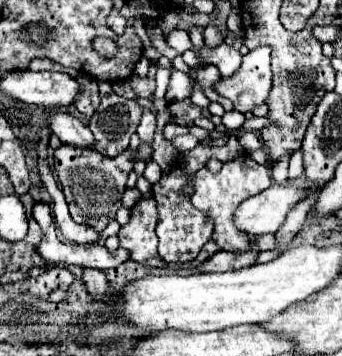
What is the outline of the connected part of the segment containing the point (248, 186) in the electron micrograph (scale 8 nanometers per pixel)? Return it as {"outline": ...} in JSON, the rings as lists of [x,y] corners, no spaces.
{"outline":[[[241,155],[233,161],[223,163],[223,169],[215,175],[207,169],[199,169],[193,175],[191,185],[195,187],[195,193],[191,195],[191,203],[215,221],[212,240],[217,244],[217,247],[223,251],[243,251],[243,249],[247,249],[249,237],[235,229],[231,217],[233,217],[233,213],[235,213],[235,209],[239,207],[241,201],[245,201],[245,199],[249,199],[249,197],[253,197],[253,195],[257,195],[263,189],[269,189],[273,185],[271,175],[269,175],[269,167],[255,163],[249,155]]]}

